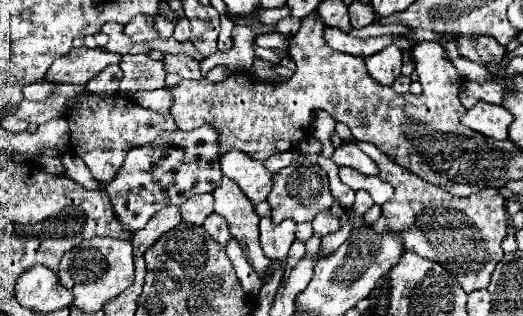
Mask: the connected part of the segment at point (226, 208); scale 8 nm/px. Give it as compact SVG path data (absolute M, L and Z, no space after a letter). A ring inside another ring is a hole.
M222 177L220 187L212 195L216 199L214 211L228 221L230 233L232 233L232 237L236 237L240 241L248 263L256 269L258 275L262 275L268 269L270 259L264 255L264 251L258 243L260 217L254 211L254 205L240 191L238 183L234 183L228 177Z

